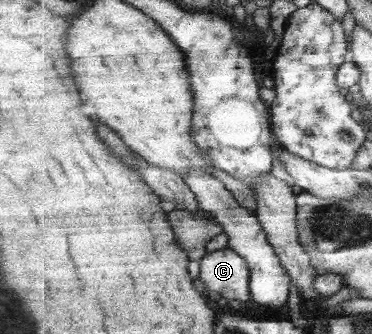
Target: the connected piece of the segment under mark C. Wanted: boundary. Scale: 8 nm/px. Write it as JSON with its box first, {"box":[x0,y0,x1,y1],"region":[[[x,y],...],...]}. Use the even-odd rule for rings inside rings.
{"box":[199,248,252,300],"region":[[[230,248],[207,252],[201,260],[199,279],[207,289],[216,292],[225,300],[252,300],[251,269],[240,253]]]}

